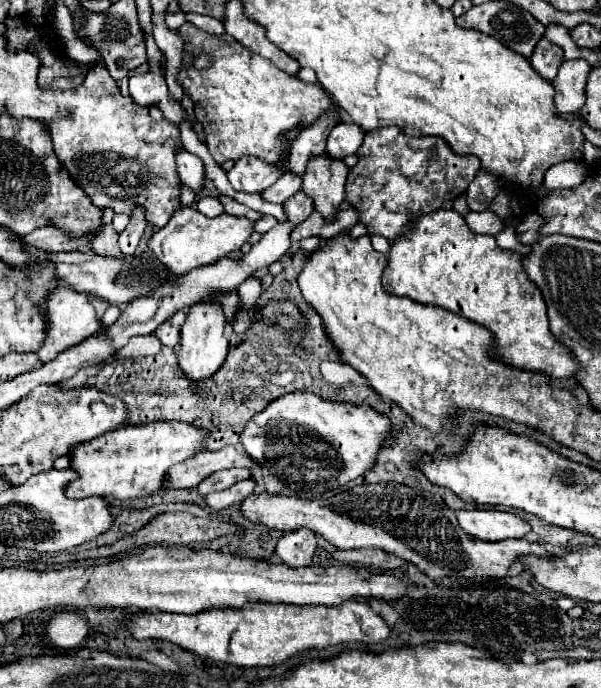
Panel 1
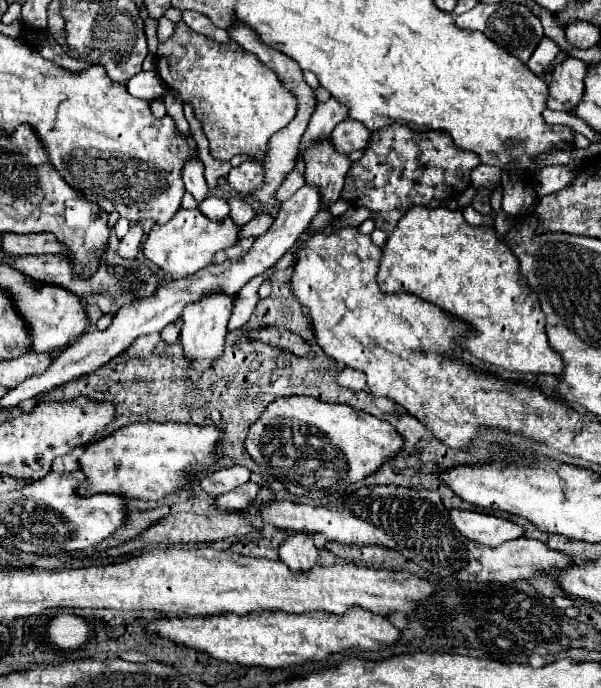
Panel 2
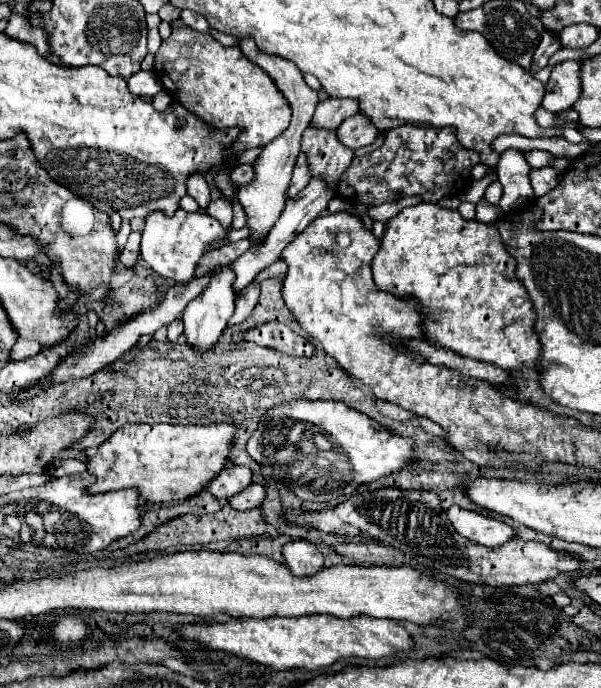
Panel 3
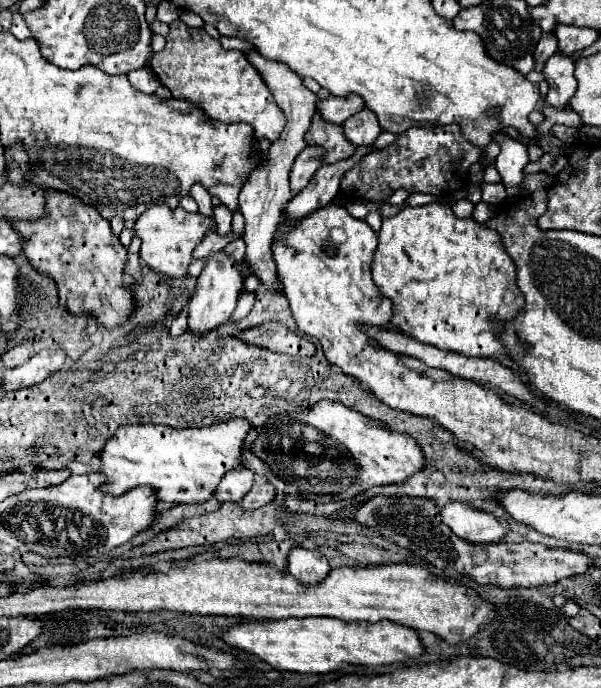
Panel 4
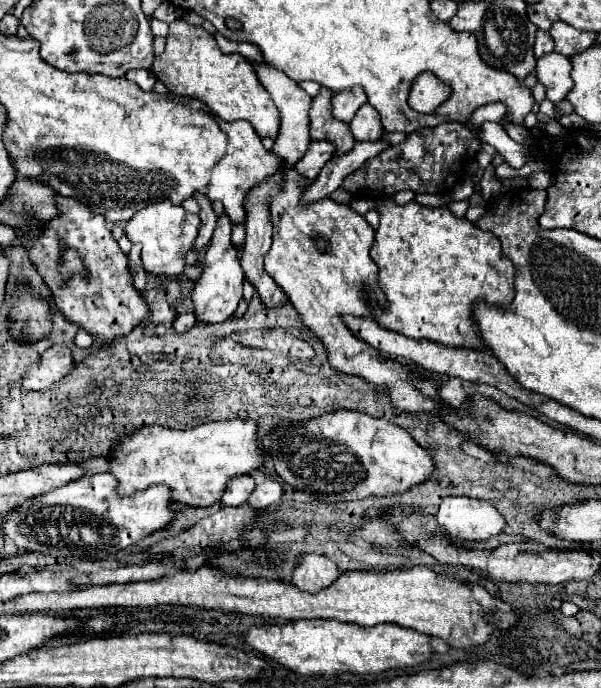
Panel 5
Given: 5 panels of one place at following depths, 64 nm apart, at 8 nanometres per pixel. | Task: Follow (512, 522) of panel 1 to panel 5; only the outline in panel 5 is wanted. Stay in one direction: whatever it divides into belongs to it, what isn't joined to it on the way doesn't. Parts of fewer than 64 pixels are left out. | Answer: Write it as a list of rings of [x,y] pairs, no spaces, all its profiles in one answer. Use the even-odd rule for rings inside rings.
[[[448,496],[436,514],[446,534],[460,540],[488,540],[506,526],[502,514],[488,502],[468,496]]]

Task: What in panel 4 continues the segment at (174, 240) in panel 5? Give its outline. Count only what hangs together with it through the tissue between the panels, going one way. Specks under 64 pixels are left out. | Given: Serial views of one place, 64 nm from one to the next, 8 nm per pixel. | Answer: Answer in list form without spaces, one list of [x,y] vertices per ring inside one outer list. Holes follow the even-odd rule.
[[[156,204],[138,216],[132,232],[142,240],[140,254],[144,266],[152,268],[162,276],[180,278],[186,276],[188,264],[192,262],[192,250],[202,242],[210,228],[214,228],[212,218],[206,218],[202,214],[190,214],[180,206],[176,210],[170,210],[166,208],[166,204]]]

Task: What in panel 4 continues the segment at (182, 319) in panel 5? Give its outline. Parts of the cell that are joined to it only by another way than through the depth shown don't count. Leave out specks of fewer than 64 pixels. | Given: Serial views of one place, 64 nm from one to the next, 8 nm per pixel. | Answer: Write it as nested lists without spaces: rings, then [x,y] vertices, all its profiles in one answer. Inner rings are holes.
[[[182,310],[176,314],[176,318],[172,320],[172,326],[170,326],[170,334],[172,336],[180,336],[188,330],[188,312]]]

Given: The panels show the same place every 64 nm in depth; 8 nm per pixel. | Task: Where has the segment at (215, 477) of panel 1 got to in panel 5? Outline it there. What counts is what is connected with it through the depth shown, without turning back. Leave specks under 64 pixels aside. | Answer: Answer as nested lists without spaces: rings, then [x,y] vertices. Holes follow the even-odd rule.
[[[236,476],[228,482],[226,492],[222,494],[224,506],[244,506],[248,502],[248,496],[254,490],[254,478],[252,476]]]

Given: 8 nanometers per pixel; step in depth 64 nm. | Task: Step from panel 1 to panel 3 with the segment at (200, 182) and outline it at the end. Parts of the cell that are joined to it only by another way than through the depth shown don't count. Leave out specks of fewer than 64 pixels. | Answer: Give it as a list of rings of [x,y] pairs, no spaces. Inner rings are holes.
[[[194,174],[188,178],[188,194],[200,204],[202,210],[206,210],[206,206],[210,204],[210,188],[202,176]]]

